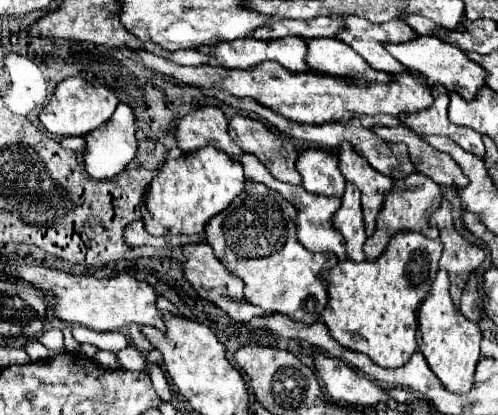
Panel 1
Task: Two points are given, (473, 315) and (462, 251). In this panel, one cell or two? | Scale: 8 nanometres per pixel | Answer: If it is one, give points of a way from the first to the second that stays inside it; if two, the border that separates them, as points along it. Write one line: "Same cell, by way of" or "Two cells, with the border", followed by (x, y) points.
Two cells, with the border (459, 306), (468, 275), (472, 271), (476, 270)

